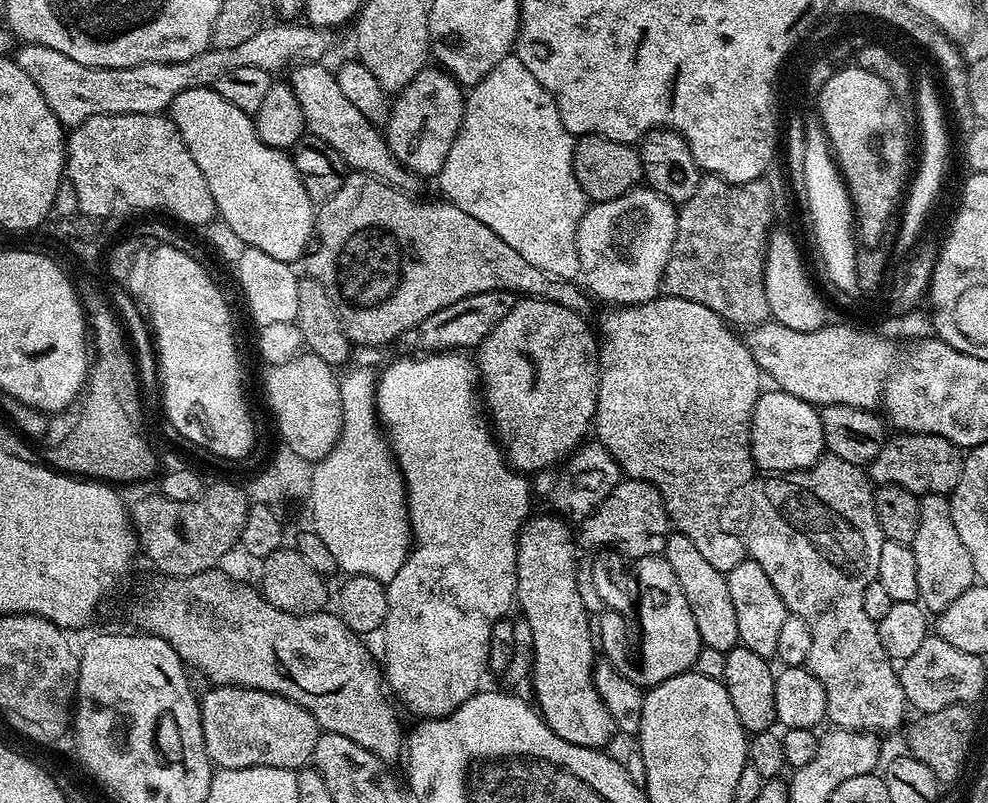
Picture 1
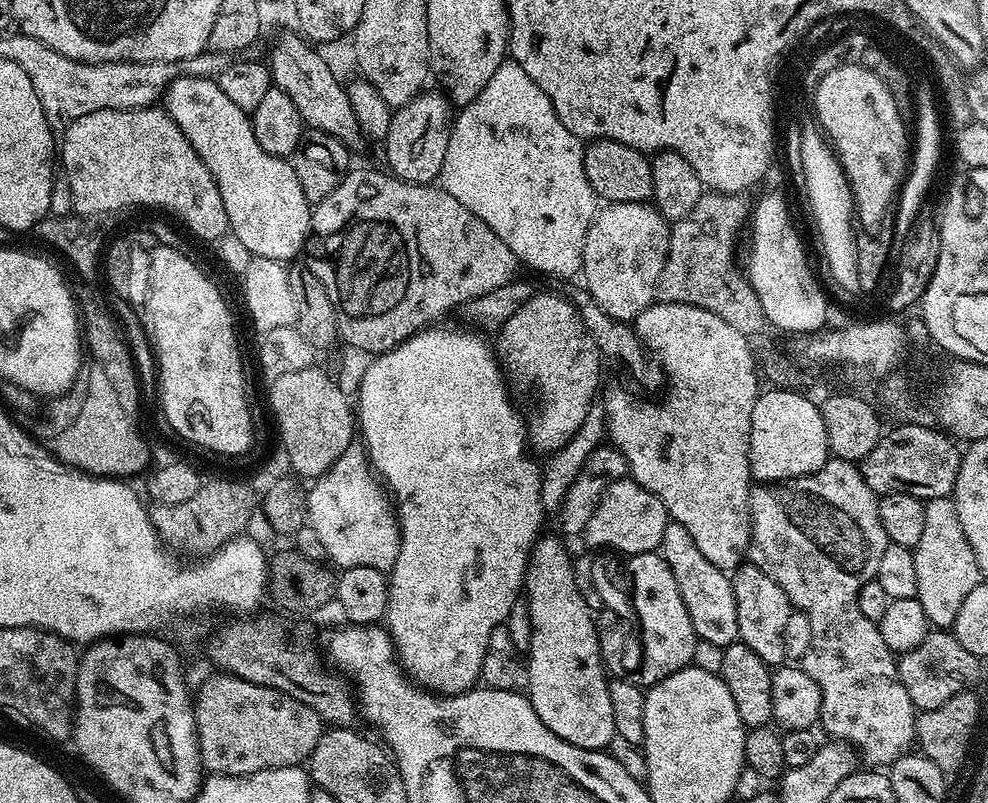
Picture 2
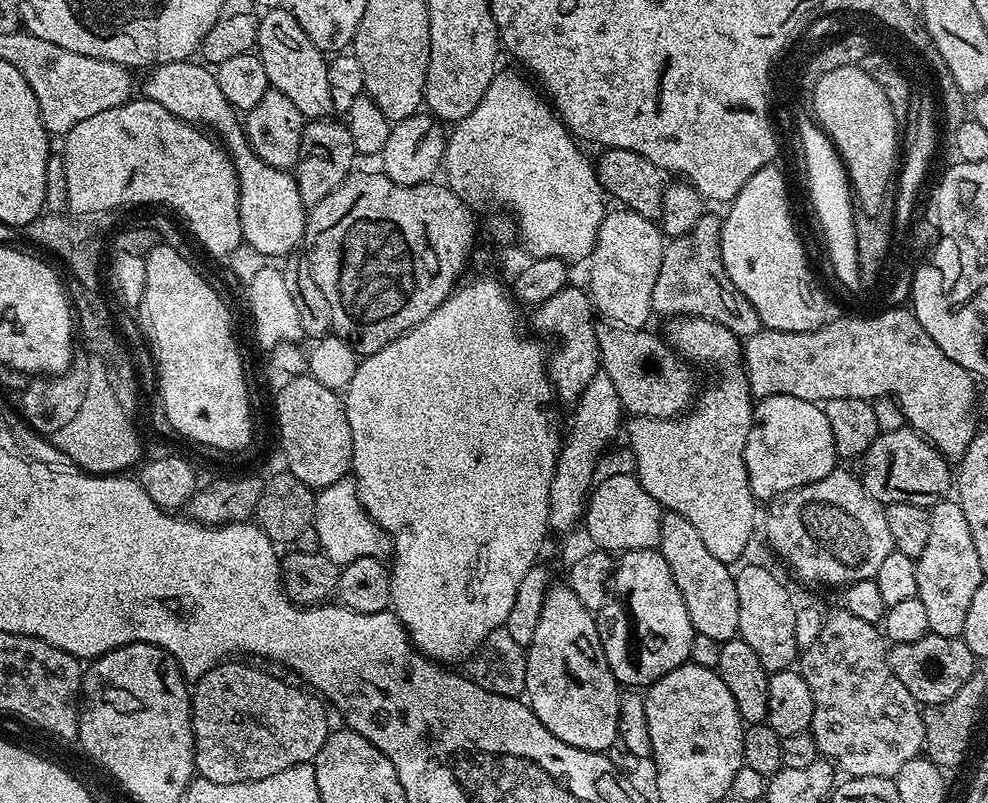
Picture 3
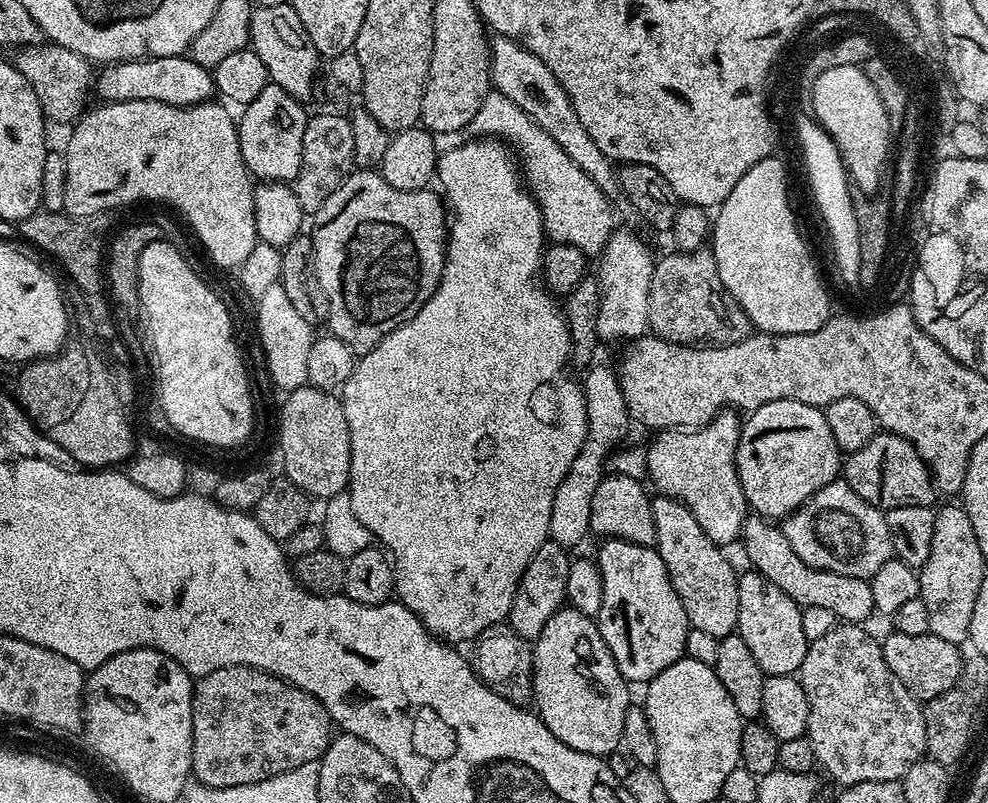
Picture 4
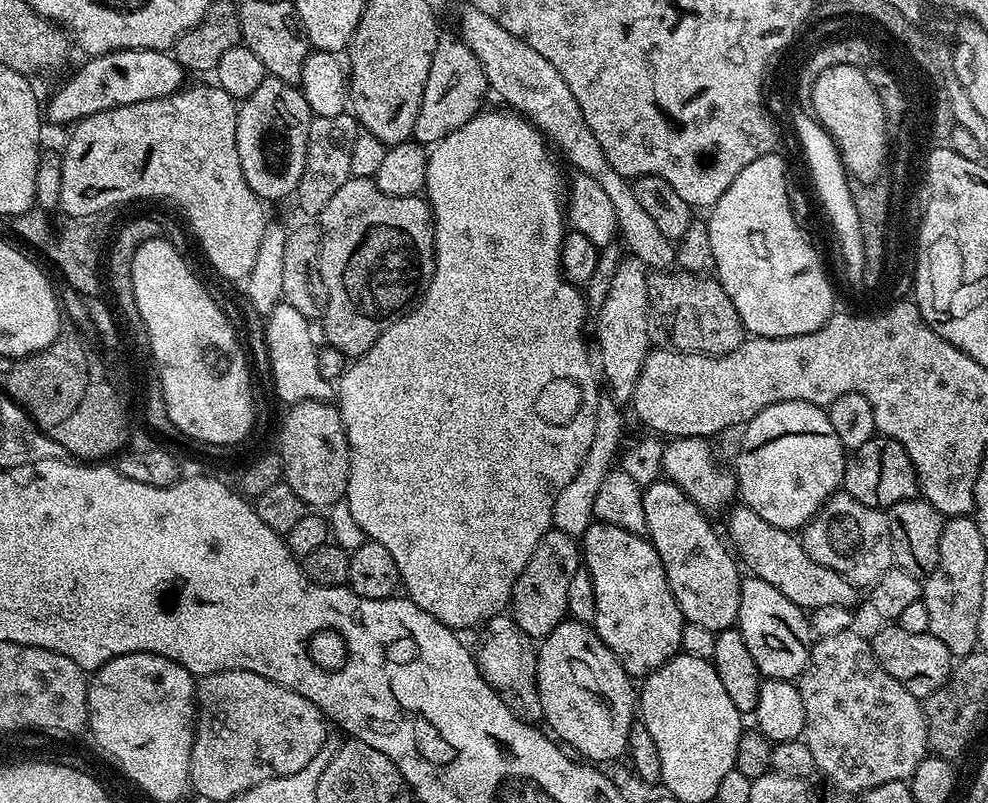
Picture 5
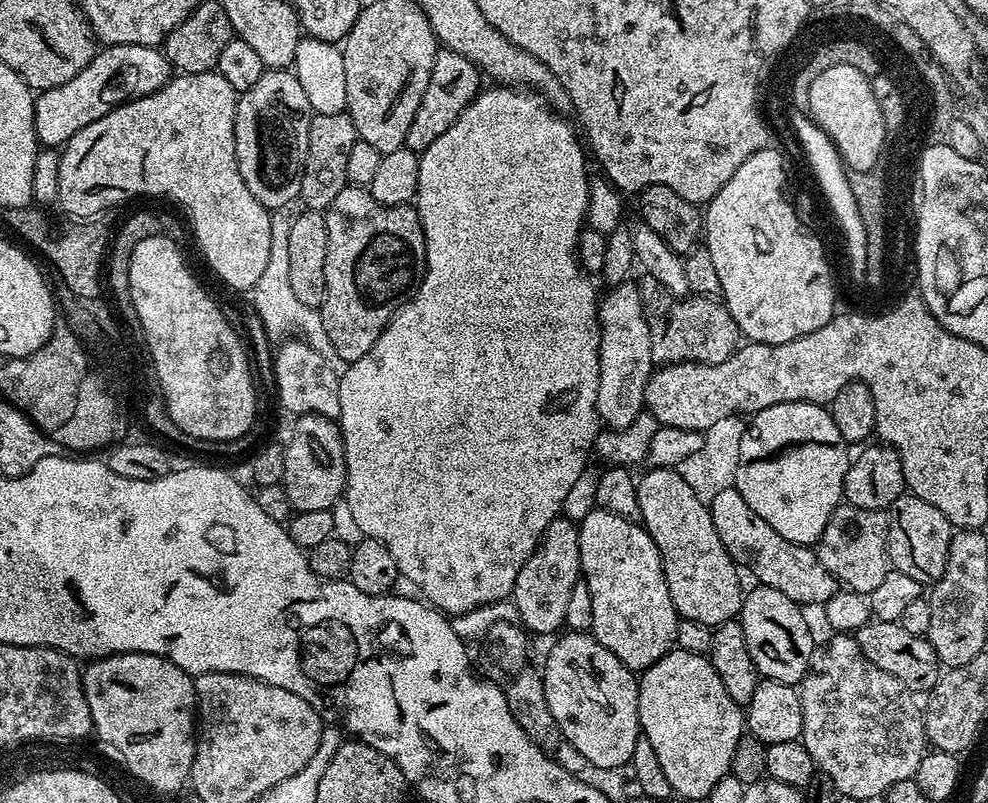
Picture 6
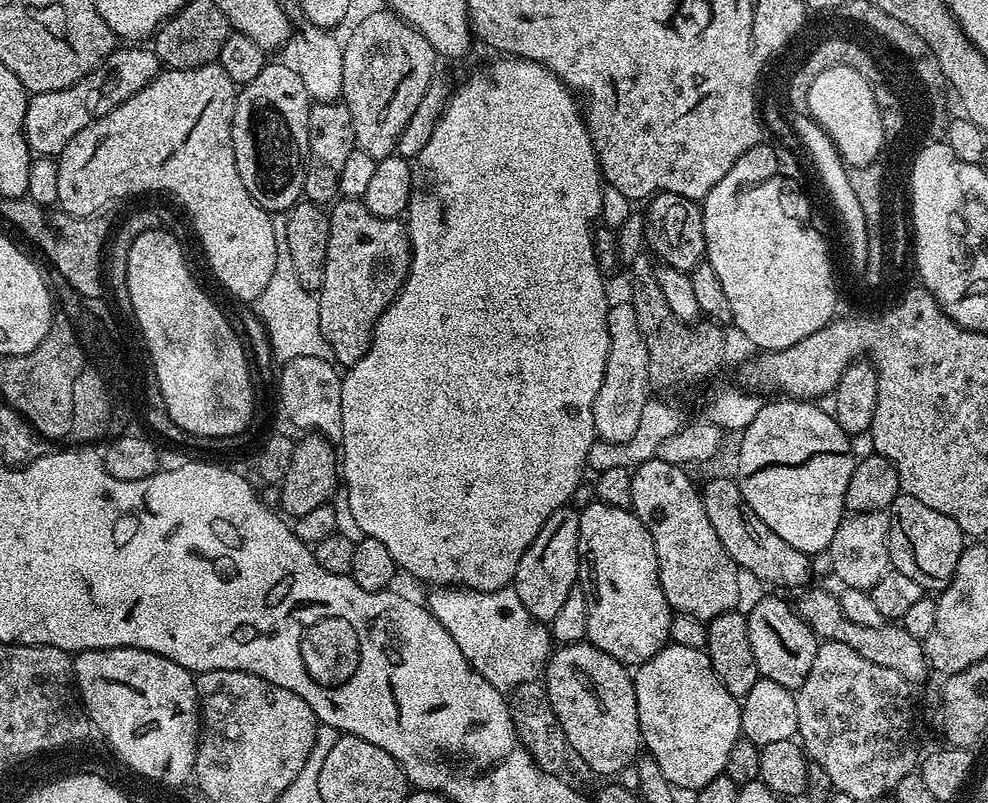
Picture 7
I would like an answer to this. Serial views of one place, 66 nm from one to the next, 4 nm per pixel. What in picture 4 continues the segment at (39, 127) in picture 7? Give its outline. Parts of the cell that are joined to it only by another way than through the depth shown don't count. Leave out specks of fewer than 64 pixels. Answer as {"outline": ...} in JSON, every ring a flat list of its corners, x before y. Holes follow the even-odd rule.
{"outline":[[187,55,183,56,171,56,170,58,148,58,146,60,126,60,123,62,117,62,111,66,104,66,99,69,98,75,94,80,94,92,95,95,100,95,99,98,104,102,111,102,114,100,153,100,154,102,166,102,170,106,190,106,191,104,203,104,205,102,211,101,214,96,214,85,212,83,212,73,207,68,198,66,198,62,194,62]]}

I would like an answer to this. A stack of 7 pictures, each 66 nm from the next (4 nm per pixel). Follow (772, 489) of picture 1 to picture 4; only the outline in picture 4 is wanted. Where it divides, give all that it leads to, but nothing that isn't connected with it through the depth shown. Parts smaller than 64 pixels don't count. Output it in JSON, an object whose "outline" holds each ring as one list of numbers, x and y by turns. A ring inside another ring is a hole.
{"outline":[[840,478,822,486,802,507,791,512,783,521,782,531,786,542,794,546,794,554,808,568,830,570,834,574,871,578,882,562,894,556,885,513,858,498],[847,622,837,623,835,628,822,634,822,638,809,643,798,673,810,706,806,735,810,746,814,746,816,763,821,769,824,767,840,786,858,782,903,781,906,770,926,756,926,722,921,701,912,696,898,678,894,678,894,670,886,666,881,641,864,630]]}

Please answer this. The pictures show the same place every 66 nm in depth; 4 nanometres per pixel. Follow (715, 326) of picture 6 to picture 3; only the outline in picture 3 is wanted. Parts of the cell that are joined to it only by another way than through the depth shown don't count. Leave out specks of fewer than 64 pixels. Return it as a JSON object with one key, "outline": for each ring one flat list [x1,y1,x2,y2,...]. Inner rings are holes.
{"outline":[[712,214,704,215,701,220,681,236,671,237,664,245,662,254,662,270,658,270,658,278,654,282,652,310,657,317,679,318,697,316,710,322,726,326,734,335,741,338,753,336,762,325,754,306,730,282,720,257,720,225]]}

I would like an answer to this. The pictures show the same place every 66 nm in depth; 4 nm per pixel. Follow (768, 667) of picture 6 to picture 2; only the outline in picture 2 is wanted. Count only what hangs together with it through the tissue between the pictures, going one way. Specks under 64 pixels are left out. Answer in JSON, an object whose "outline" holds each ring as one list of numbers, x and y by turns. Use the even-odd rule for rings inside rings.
{"outline":[[745,562,731,577,734,606,738,606,739,643,754,650,754,654,758,654,758,658,762,658,762,662,769,666,780,666,786,660,786,645,782,642,782,634,786,631,786,618,790,618,794,609,771,572,757,564]]}

